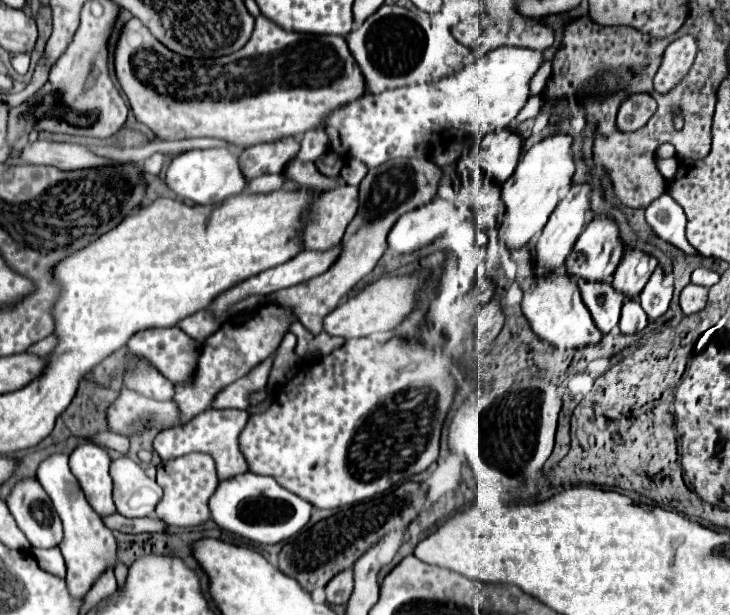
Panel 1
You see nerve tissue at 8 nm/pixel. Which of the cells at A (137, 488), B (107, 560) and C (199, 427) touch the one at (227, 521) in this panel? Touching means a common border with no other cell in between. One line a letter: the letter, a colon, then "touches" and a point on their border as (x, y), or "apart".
A: apart
B: apart
C: touches (233, 476)

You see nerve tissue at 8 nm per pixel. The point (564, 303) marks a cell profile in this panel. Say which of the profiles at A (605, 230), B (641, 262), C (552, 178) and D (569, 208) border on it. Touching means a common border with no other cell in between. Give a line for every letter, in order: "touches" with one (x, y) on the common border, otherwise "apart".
A: touches (570, 275)
B: apart
C: touches (512, 259)
D: touches (535, 266)

